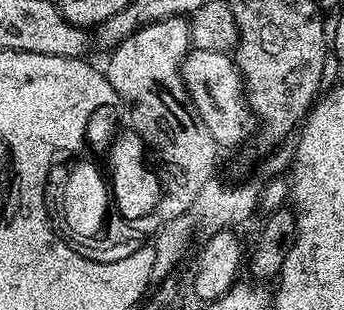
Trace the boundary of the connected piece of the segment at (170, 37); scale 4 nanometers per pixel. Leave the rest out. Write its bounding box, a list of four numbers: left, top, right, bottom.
[106,16,190,98]

